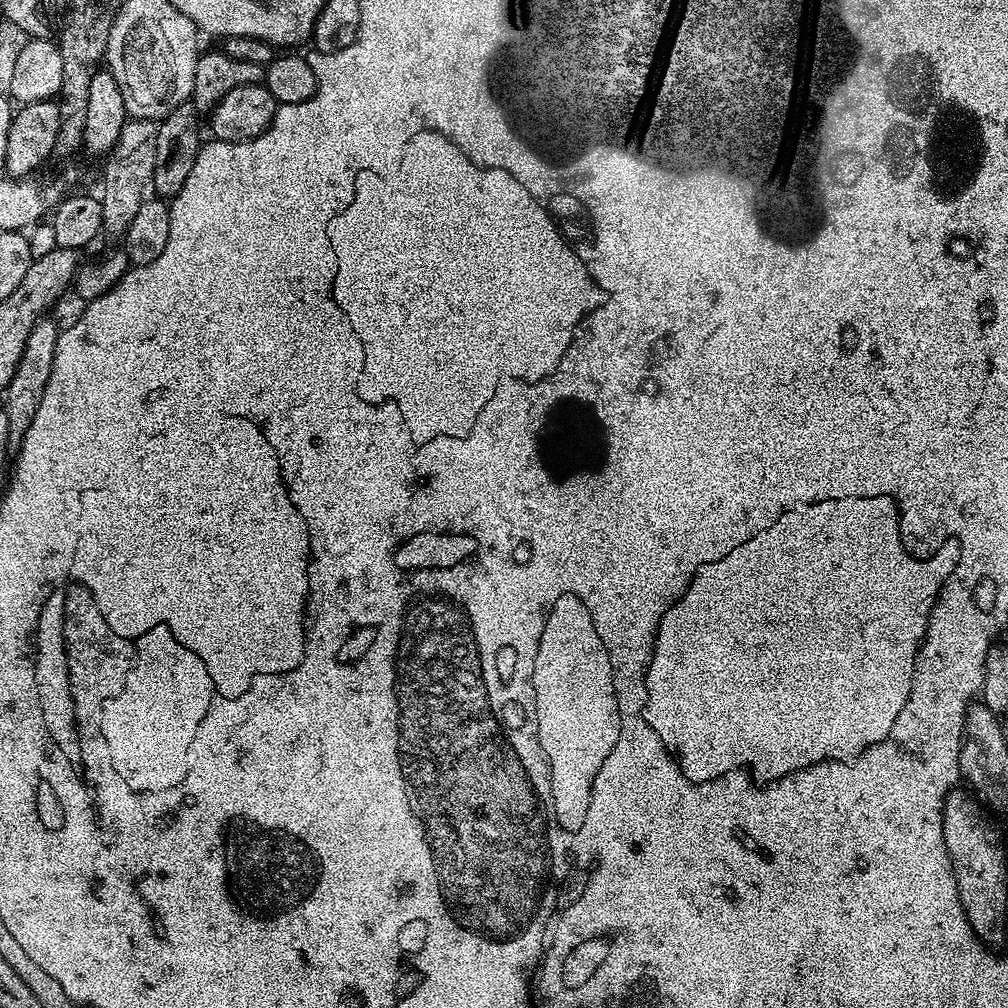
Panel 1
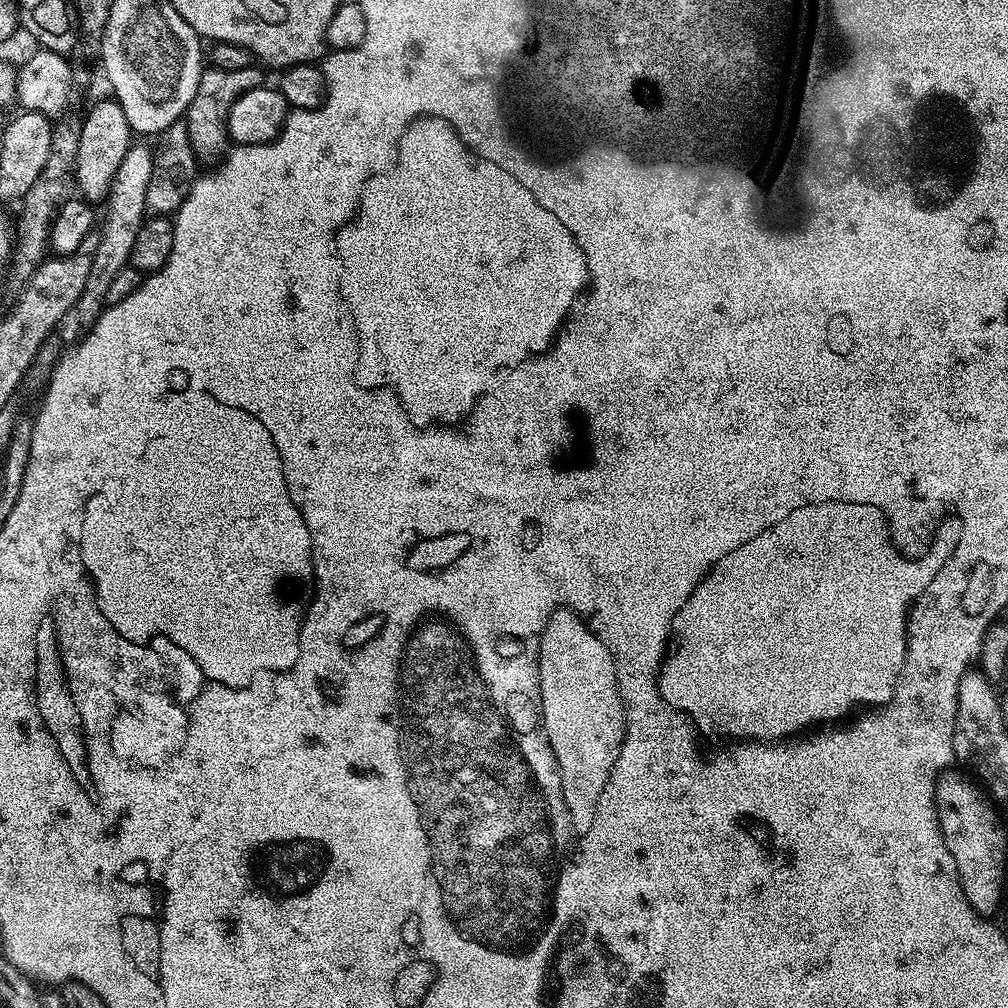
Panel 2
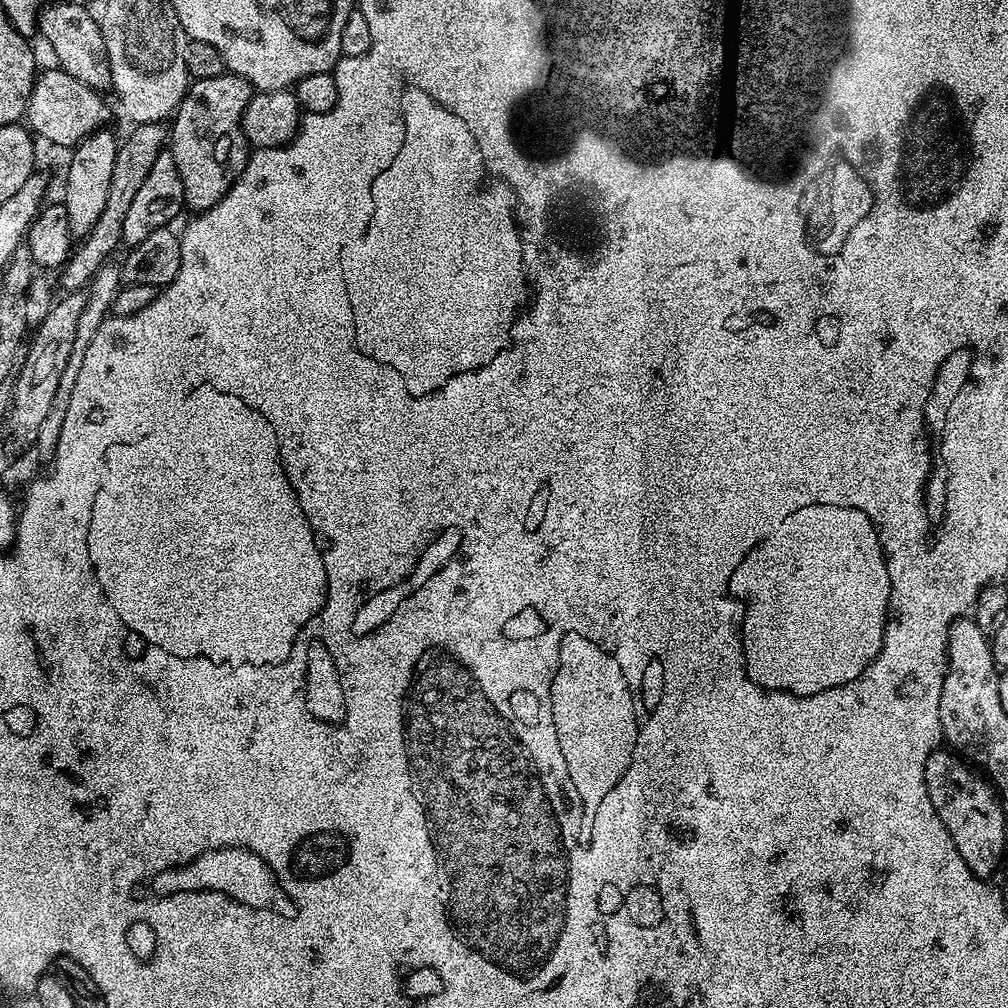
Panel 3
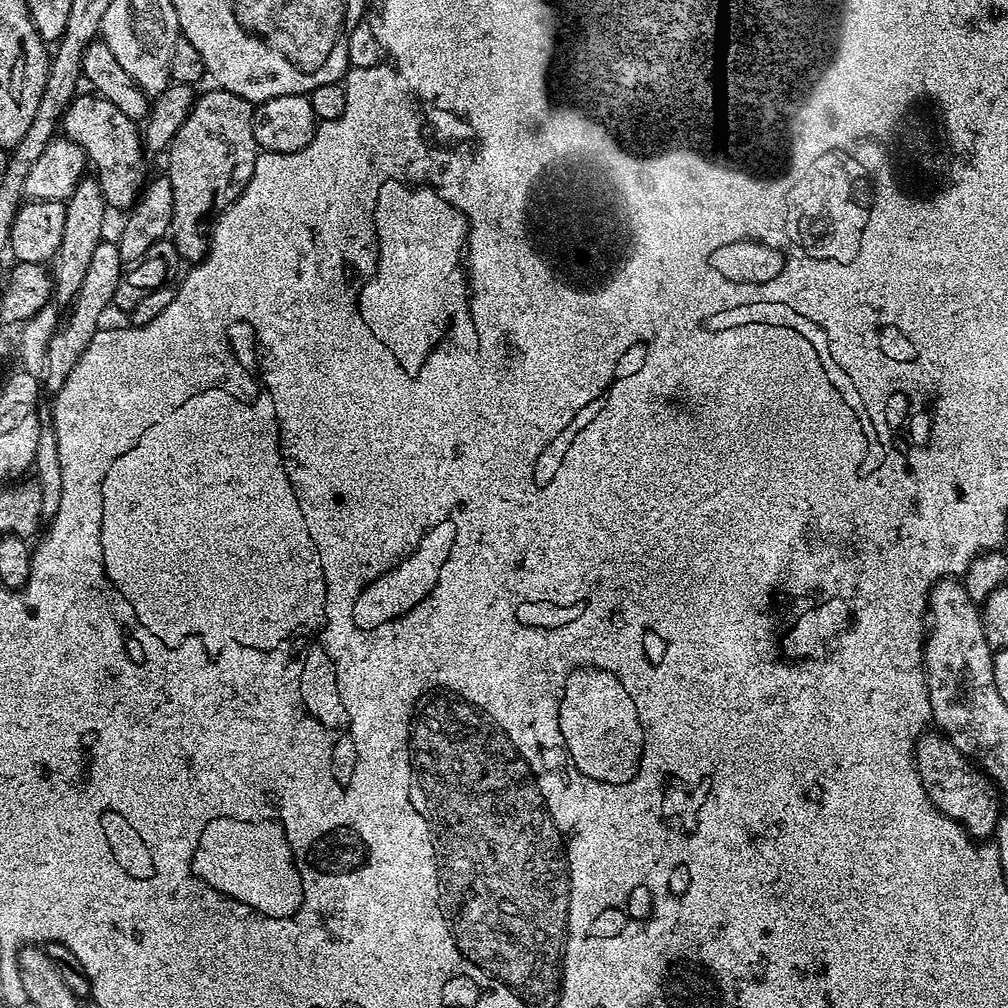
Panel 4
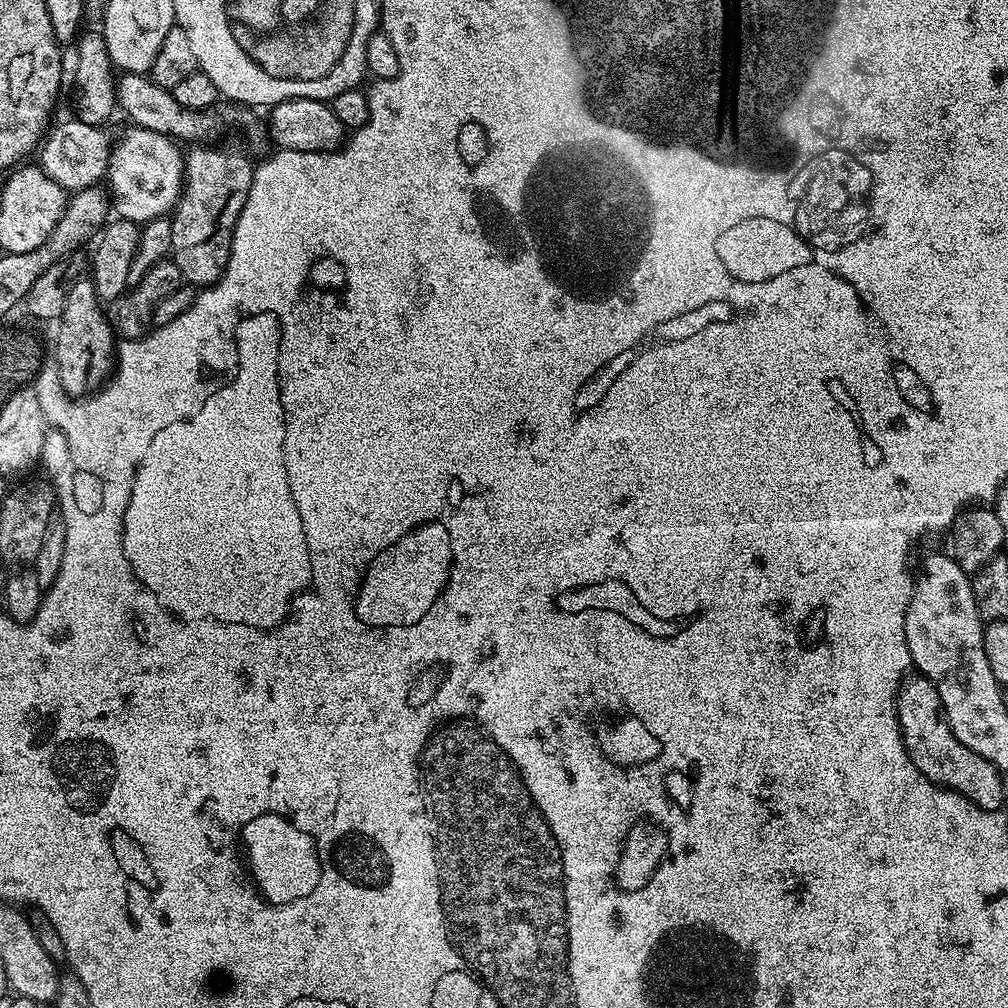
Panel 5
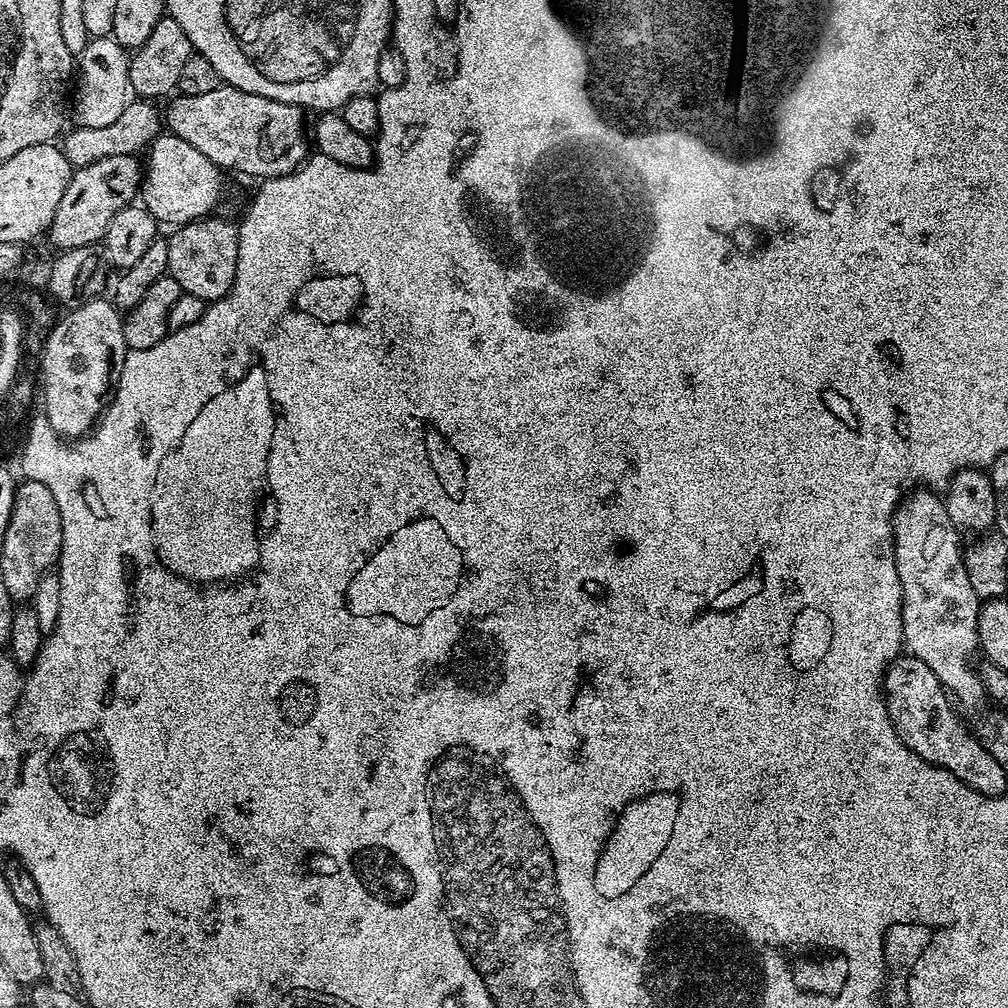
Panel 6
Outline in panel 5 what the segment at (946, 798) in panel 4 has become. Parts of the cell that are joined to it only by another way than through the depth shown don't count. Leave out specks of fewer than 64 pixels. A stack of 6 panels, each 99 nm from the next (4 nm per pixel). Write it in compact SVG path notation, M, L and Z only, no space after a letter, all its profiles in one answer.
M919 674L909 675L900 685L896 697L896 713L900 719L900 734L904 738L908 756L927 780L964 796L979 808L985 808L987 812L1005 807L1005 777L994 765L986 762L986 758L974 754L974 750L966 750L966 746L962 746L962 742L954 738L944 717L942 702L938 698L934 682Z

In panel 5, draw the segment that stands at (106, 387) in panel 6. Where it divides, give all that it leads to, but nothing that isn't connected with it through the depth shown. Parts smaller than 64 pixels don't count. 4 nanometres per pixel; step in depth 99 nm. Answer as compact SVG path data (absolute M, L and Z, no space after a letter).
M77 278L68 288L64 313L56 328L56 376L59 387L75 398L101 387L114 371L118 337L113 321L103 312L91 279Z

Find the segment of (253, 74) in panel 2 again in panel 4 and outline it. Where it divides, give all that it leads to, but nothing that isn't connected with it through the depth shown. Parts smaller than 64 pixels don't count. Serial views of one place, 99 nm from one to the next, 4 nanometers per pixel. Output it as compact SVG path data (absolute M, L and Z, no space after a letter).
M213 87L211 91L201 91L197 95L186 122L182 122L182 126L178 126L178 134L174 134L172 144L166 153L166 159L168 159L166 175L174 190L174 214L172 215L170 236L181 261L184 262L199 262L207 256L210 236L206 228L204 232L204 223L208 219L211 221L213 218L219 217L221 212L226 211L239 198L254 174L254 162L258 155L252 125L253 101L243 100L238 94L230 94L225 88Z

